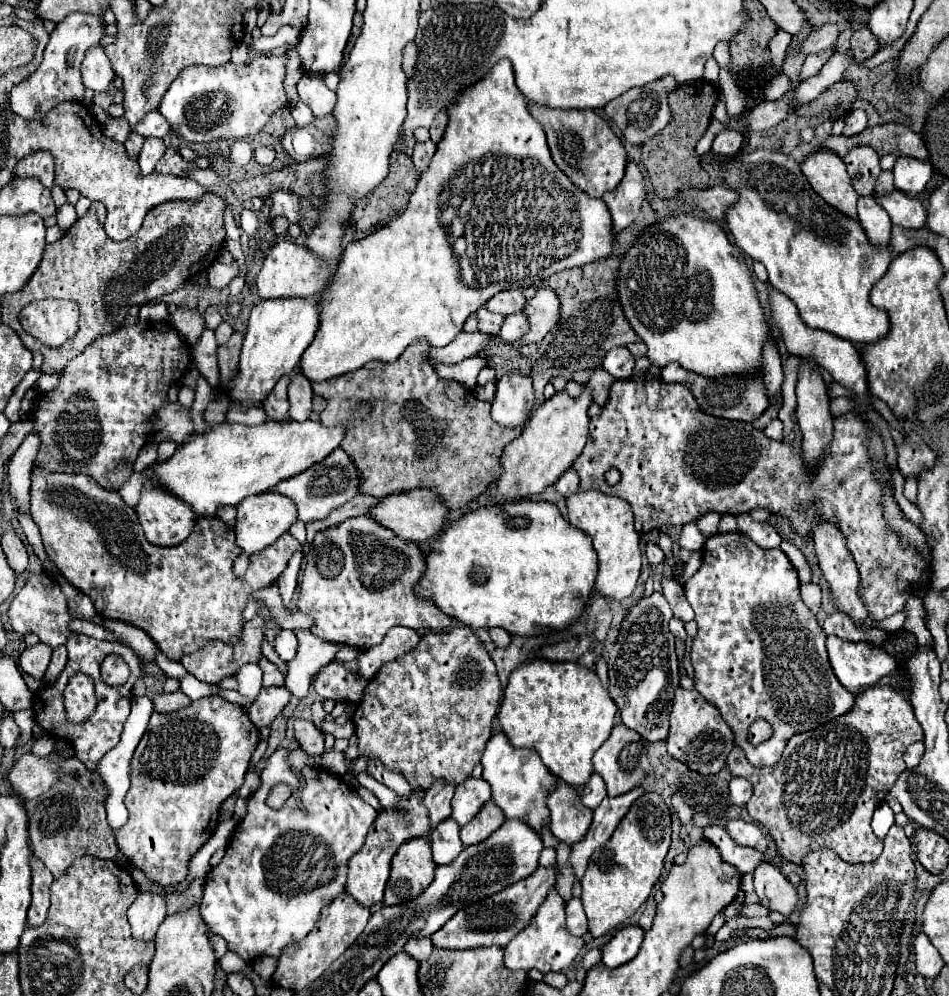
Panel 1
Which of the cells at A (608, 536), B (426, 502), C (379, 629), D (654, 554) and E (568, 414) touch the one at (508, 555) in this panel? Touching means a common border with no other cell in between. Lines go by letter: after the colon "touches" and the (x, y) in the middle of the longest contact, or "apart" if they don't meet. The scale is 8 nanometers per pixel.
A: touches (592, 548)
B: touches (439, 532)
C: touches (427, 598)
D: apart
E: touches (513, 499)

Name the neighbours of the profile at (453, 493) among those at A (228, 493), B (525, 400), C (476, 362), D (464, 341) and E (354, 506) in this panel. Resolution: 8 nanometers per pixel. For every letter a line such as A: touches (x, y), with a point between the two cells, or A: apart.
A: touches (335, 425)
B: touches (501, 424)
C: touches (437, 374)
D: touches (427, 357)
E: touches (370, 495)

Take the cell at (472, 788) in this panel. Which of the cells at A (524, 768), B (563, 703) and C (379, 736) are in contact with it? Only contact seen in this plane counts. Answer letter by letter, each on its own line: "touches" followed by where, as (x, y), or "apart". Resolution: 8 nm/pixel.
A: touches (489, 785)
B: apart
C: touches (462, 781)

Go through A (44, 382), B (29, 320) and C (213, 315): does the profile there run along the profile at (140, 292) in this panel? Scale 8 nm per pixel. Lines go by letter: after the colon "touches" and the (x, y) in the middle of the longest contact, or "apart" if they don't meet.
A: touches (50, 373)
B: touches (55, 299)
C: apart

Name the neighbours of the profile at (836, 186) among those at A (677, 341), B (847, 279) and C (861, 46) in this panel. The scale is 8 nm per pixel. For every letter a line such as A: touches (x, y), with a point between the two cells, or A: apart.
A: apart
B: touches (822, 198)
C: apart

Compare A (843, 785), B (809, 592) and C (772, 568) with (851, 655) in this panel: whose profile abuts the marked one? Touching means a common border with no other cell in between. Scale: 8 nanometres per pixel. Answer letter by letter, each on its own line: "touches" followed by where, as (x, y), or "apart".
A: touches (865, 687)
B: apart
C: touches (833, 670)

